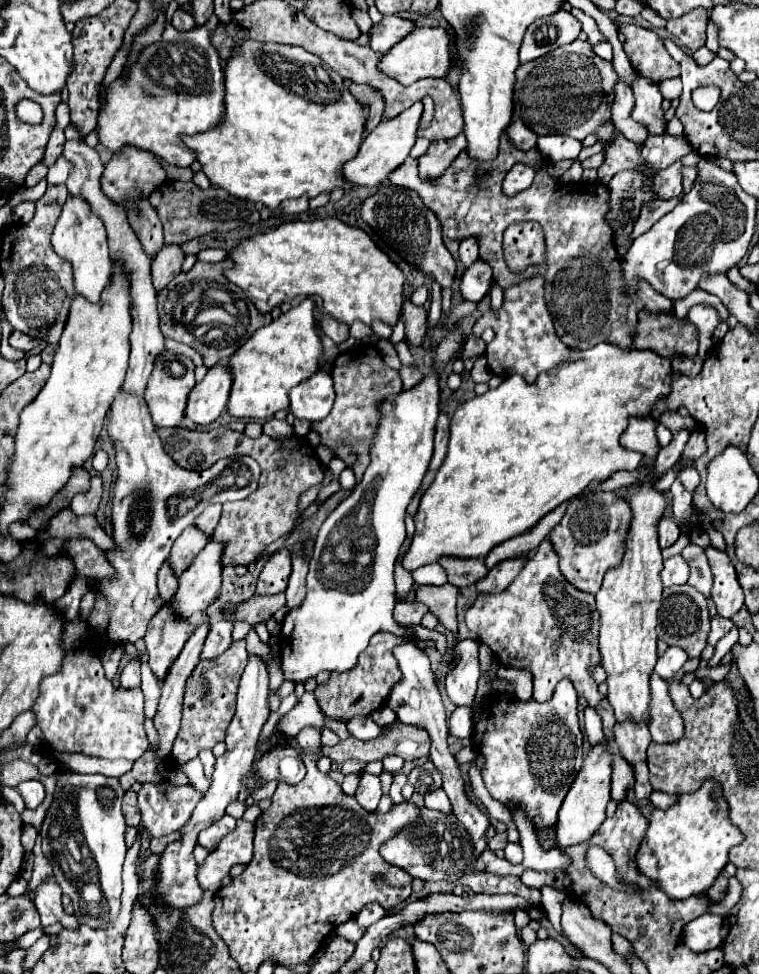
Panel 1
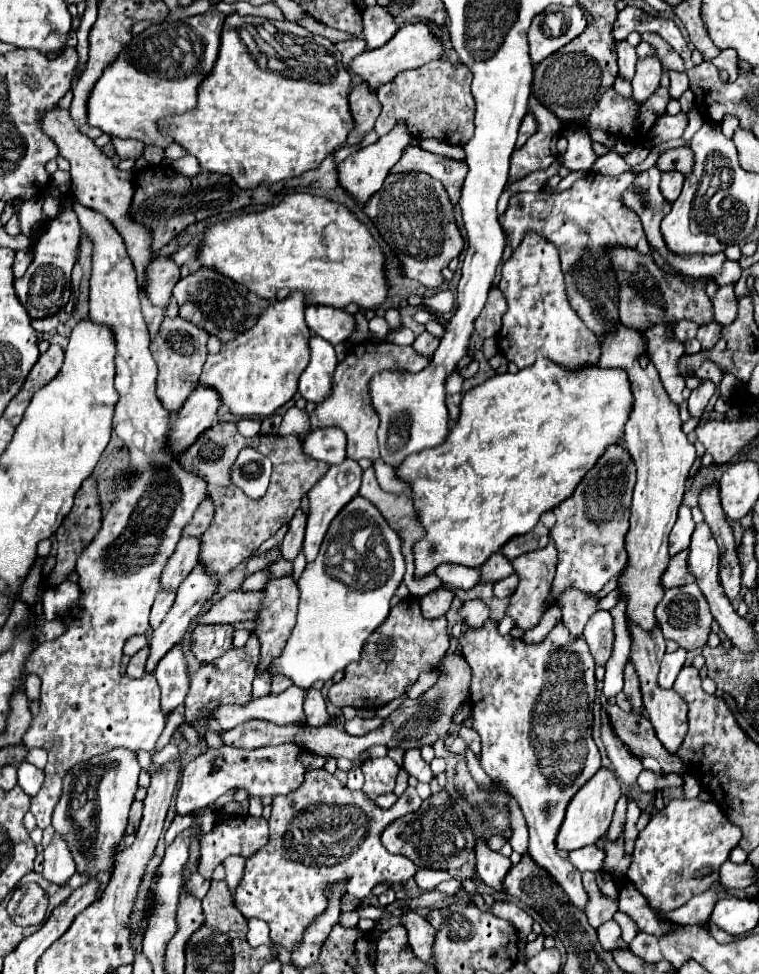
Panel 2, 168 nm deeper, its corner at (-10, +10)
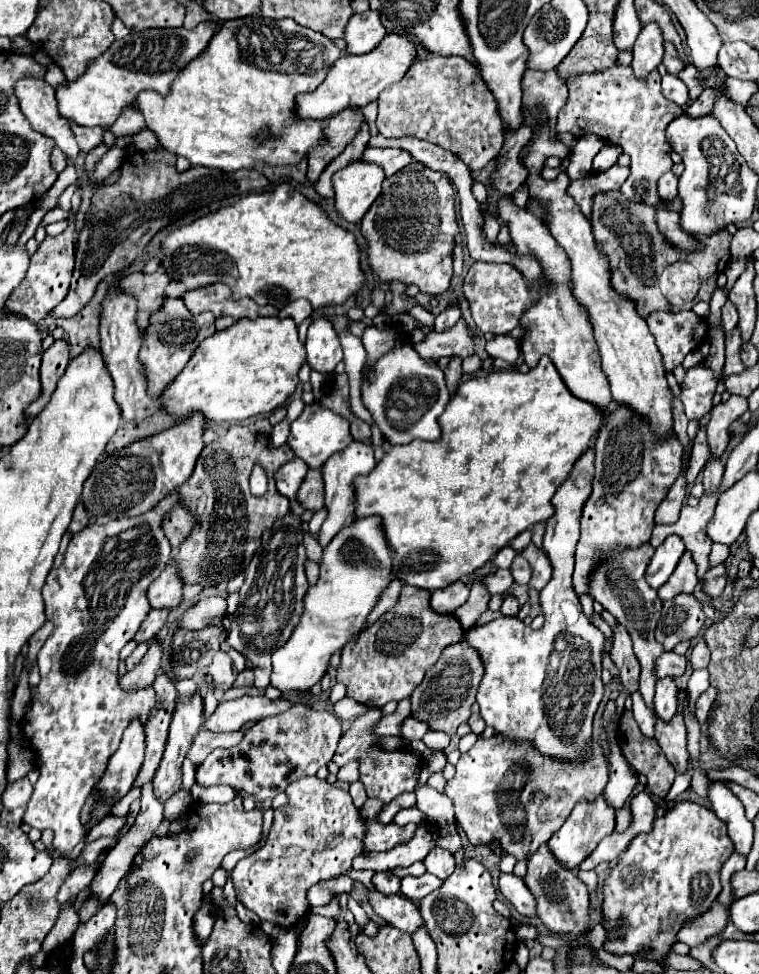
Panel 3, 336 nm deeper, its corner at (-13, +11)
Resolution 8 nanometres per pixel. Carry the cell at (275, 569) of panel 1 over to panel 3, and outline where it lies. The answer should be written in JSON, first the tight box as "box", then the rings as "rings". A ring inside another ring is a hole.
{"box":[297,470,323,512],"rings":[[[309,470],[301,488],[297,490],[297,502],[311,512],[319,512],[323,508],[323,486],[321,486],[321,472]]]}

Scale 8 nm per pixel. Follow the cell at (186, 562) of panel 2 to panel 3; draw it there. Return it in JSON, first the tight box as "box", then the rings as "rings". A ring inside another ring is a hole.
{"box":[149,562,183,608],"rings":[[[169,562],[159,578],[149,586],[149,602],[153,608],[175,608],[183,600],[183,580],[177,562]]]}

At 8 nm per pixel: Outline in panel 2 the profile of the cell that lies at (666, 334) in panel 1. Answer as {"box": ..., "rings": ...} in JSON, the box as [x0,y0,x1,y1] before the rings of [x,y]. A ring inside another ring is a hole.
{"box":[610,247,714,331],"rings":[[[612,247],[610,261],[612,261],[616,281],[620,287],[618,289],[618,313],[620,313],[620,321],[626,327],[632,327],[636,331],[646,331],[652,325],[676,323],[682,319],[690,319],[700,325],[706,325],[712,321],[714,317],[712,301],[706,295],[708,279],[700,279],[700,283],[688,285],[680,277],[664,273],[656,265],[652,255],[642,255],[626,247]]]}

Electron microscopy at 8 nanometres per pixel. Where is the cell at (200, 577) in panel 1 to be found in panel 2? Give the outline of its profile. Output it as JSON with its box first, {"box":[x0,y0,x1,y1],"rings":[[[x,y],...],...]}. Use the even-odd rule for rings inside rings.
{"box":[146,565,216,673],"rings":[[[196,565],[194,571],[184,579],[184,583],[180,585],[180,589],[178,589],[178,593],[176,593],[176,601],[174,601],[172,609],[168,611],[168,615],[164,617],[164,621],[160,623],[160,627],[154,629],[154,635],[152,635],[152,639],[150,639],[150,657],[148,657],[148,661],[146,661],[146,673],[154,673],[158,661],[186,635],[190,621],[202,611],[202,607],[204,607],[204,603],[208,601],[208,597],[216,591],[216,587],[212,585],[212,581],[214,581],[214,575],[208,575],[208,573],[206,573],[202,567],[198,567],[198,565]]]}

